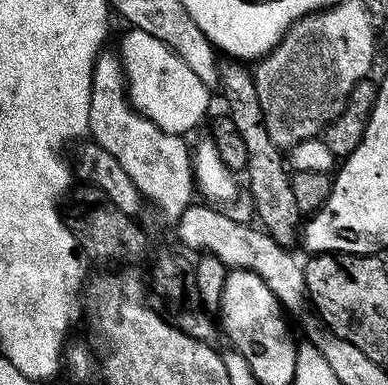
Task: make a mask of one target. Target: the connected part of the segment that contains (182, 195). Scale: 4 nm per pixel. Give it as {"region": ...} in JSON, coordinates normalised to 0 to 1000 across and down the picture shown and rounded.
{"region":[[[260,135],[237,166],[227,343],[235,364],[273,382],[273,392],[284,392],[284,403],[314,423],[314,444],[335,455],[374,525],[392,530],[394,522],[418,551],[436,553],[443,569],[461,569],[485,535],[497,530],[500,452],[490,377],[474,369],[482,364],[466,348],[418,340],[418,330],[348,283],[330,257],[320,174],[296,135]]]}

